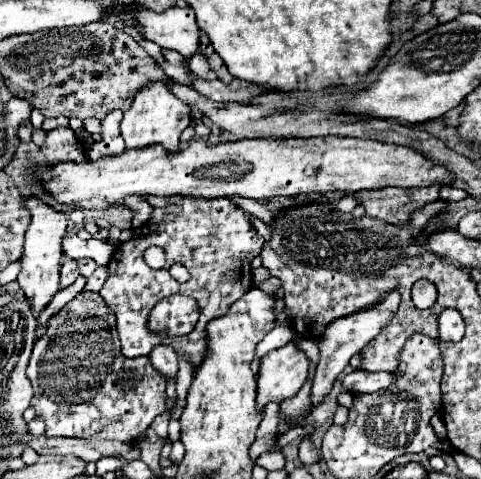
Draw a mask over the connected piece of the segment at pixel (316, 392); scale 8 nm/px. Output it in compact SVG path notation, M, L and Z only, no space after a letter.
M387 291L385 295L381 295L381 303L377 303L377 307L367 307L365 311L355 311L353 315L335 319L333 323L329 323L329 327L325 327L325 335L321 335L321 339L315 339L315 343L321 351L321 361L317 365L317 373L315 373L313 389L311 389L313 405L319 405L325 399L325 395L331 391L339 373L349 365L349 359L353 355L361 353L363 347L369 345L369 341L381 333L381 327L385 327L385 323L389 323L389 319L393 319L393 313L397 313L399 301L401 301L399 291Z

